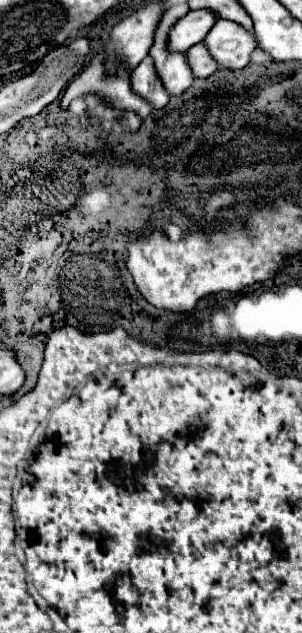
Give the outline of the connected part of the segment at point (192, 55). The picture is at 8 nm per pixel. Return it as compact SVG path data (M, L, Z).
M199 42L191 50L187 50L187 62L189 62L195 78L207 78L219 68L217 62L213 60L213 56L209 54L209 50L205 50L203 42Z

